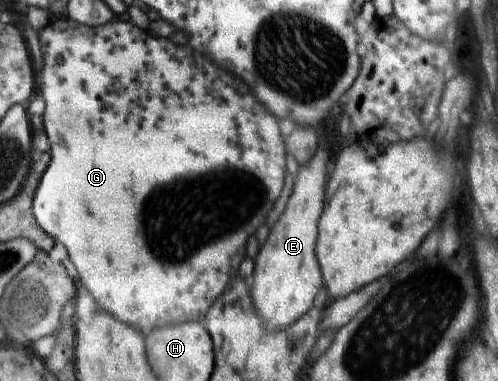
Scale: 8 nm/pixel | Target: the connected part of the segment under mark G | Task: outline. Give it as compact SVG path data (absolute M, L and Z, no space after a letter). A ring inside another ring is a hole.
M69 16L65 18L48 18L47 24L38 32L40 51L43 57L41 71L41 94L45 100L45 134L51 144L51 168L47 168L47 176L43 176L43 184L39 184L39 194L35 196L35 221L45 232L51 232L55 240L59 240L69 252L71 262L75 264L83 284L89 288L93 298L101 308L115 314L123 322L135 326L143 334L149 334L153 328L163 324L179 324L185 320L199 320L205 316L211 302L221 294L225 284L239 272L239 264L245 258L247 238L256 234L258 228L273 209L273 204L281 194L285 178L286 144L281 139L281 122L275 120L247 90L247 86L219 70L219 66L211 64L209 58L197 56L191 46L173 44L167 38L155 38L131 22L110 20L105 26L93 28L89 36L90 26L79 24ZM173 78L179 84L155 84L155 80Z

